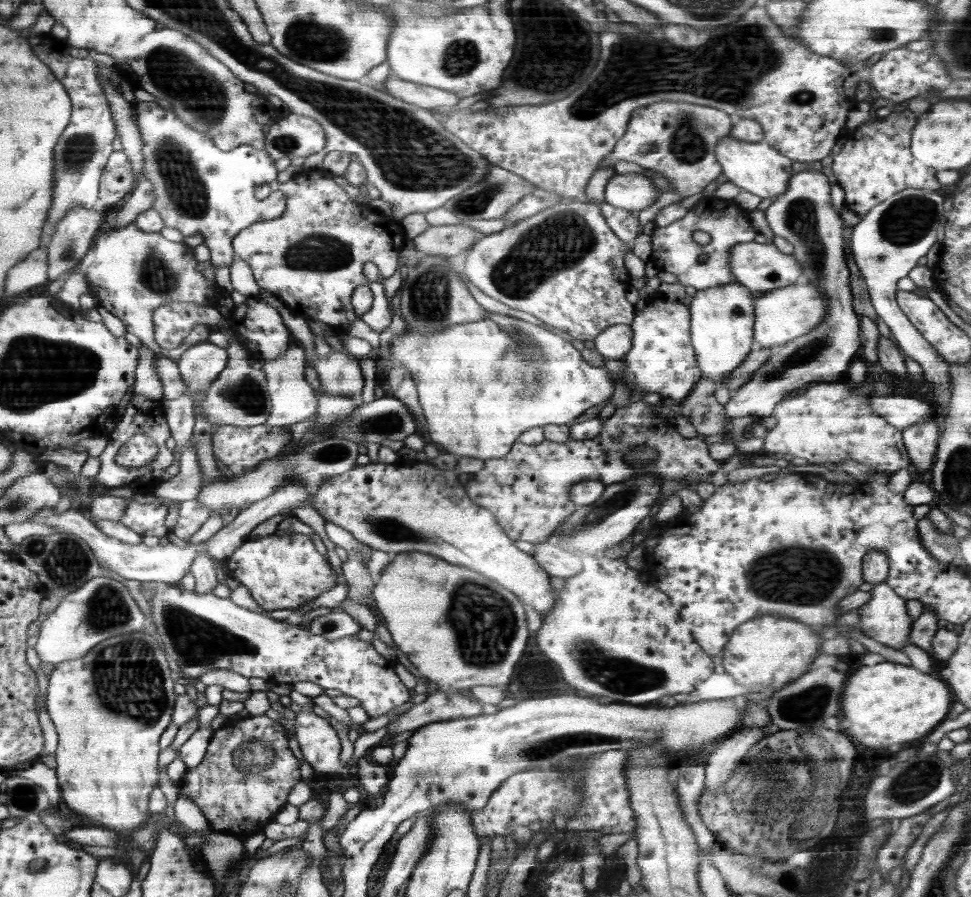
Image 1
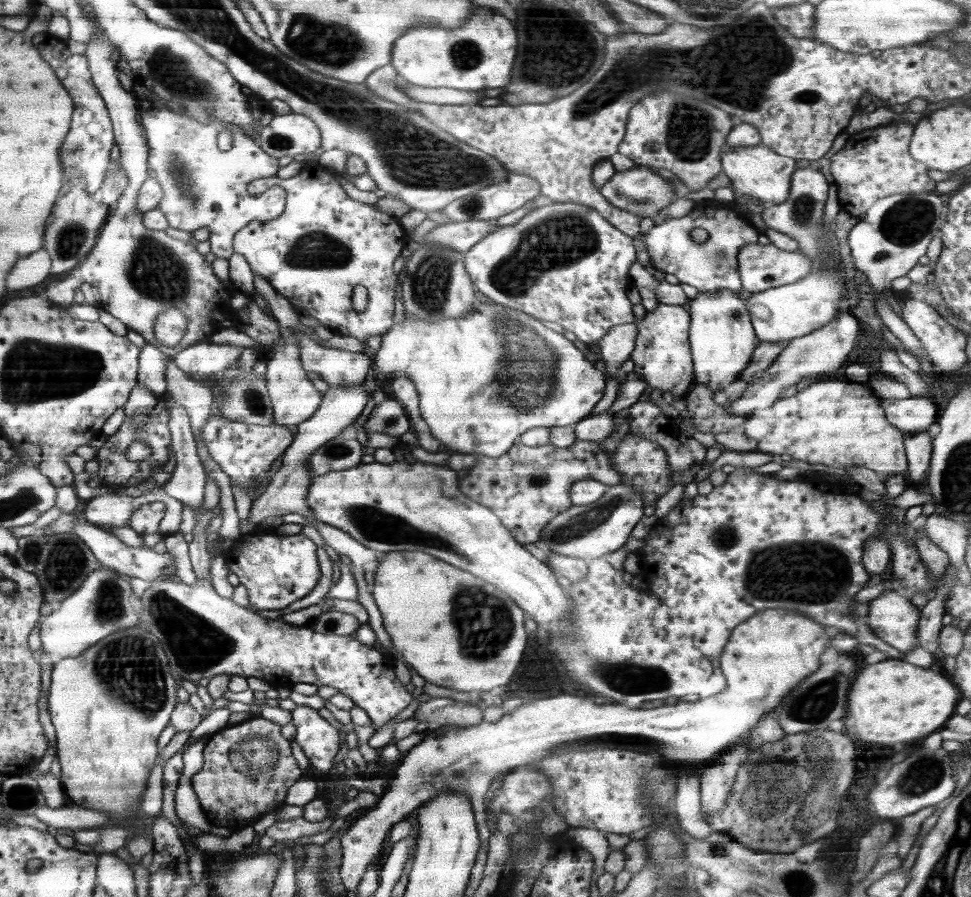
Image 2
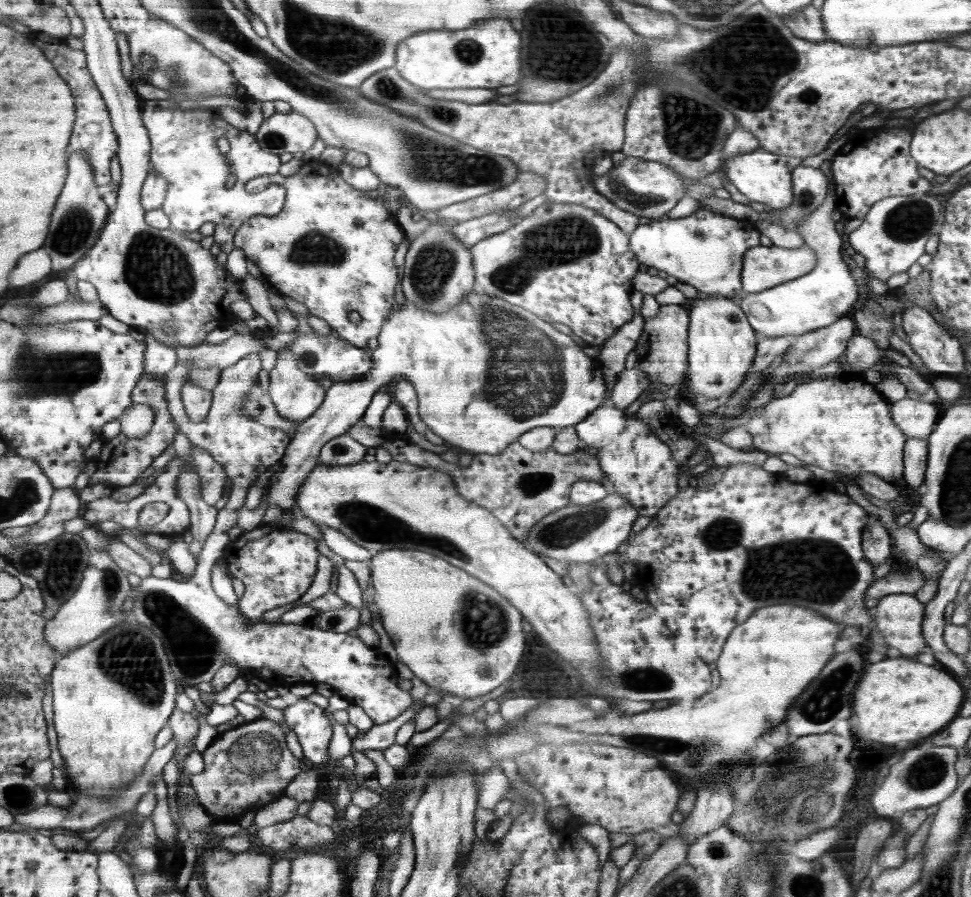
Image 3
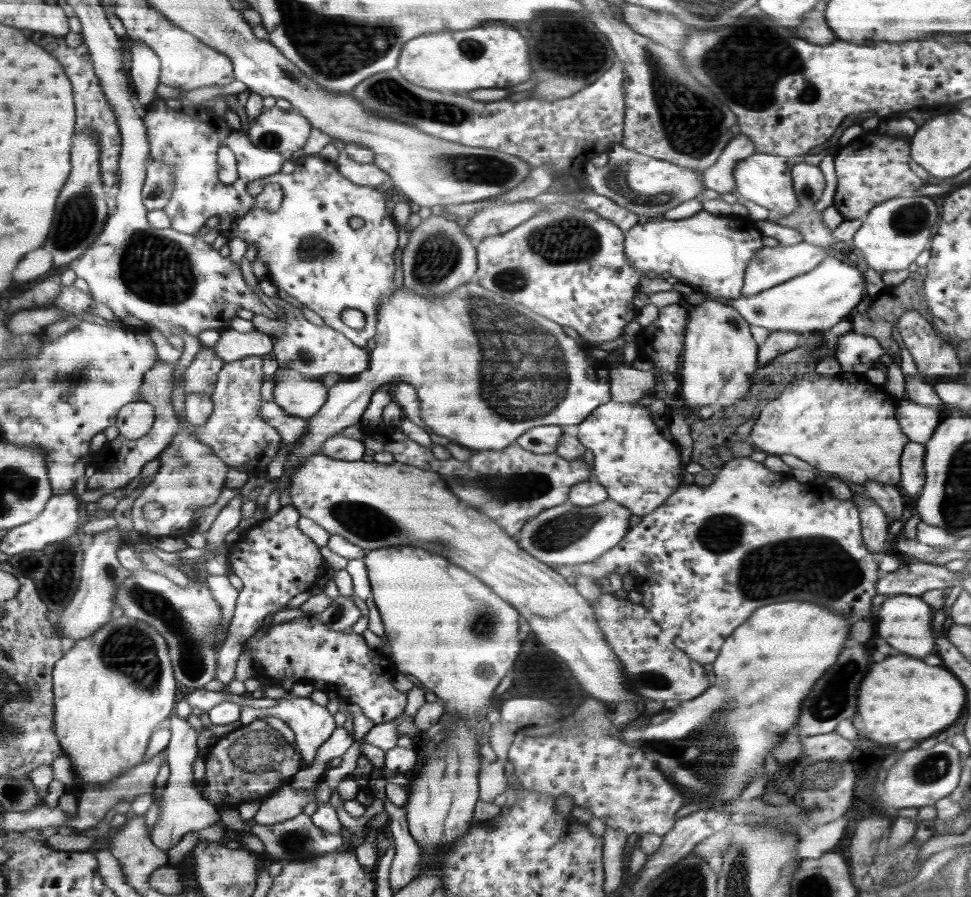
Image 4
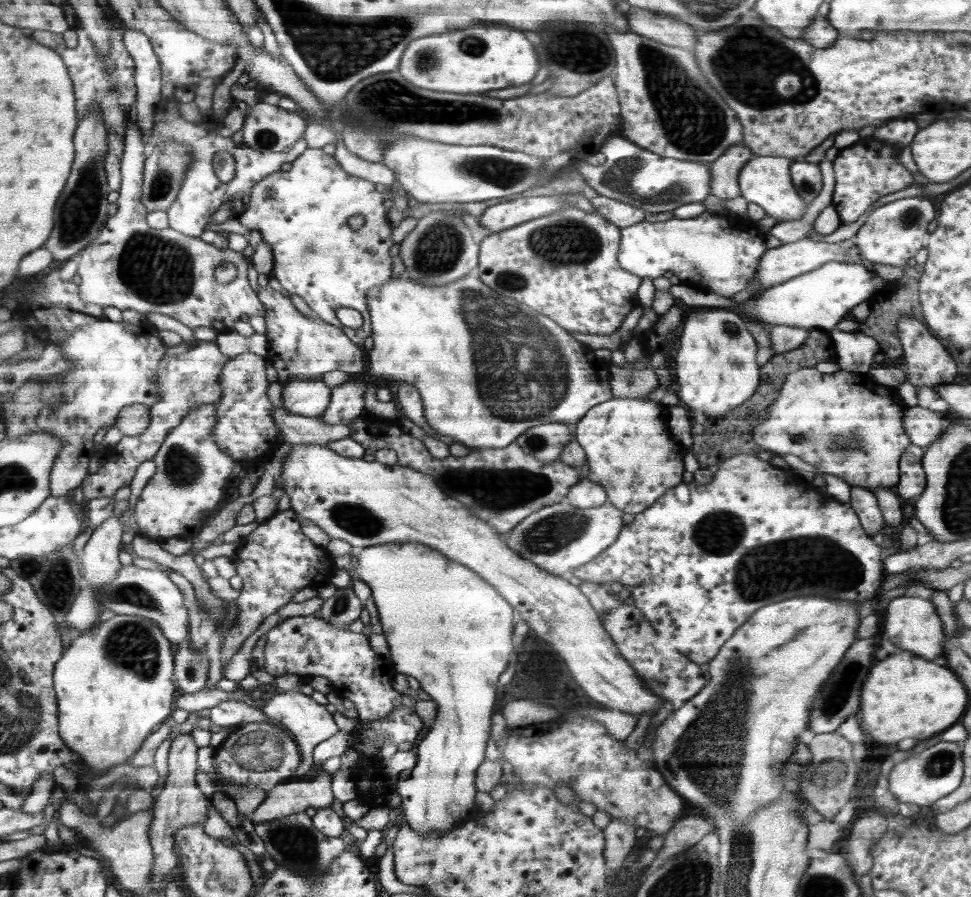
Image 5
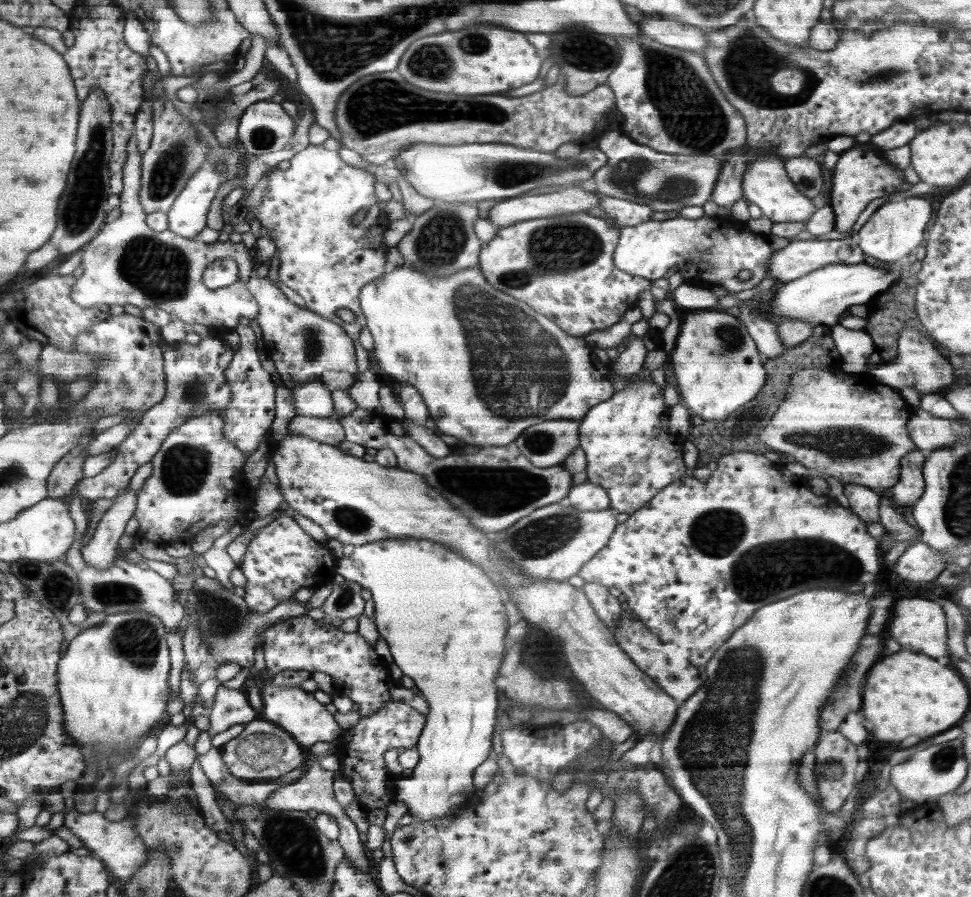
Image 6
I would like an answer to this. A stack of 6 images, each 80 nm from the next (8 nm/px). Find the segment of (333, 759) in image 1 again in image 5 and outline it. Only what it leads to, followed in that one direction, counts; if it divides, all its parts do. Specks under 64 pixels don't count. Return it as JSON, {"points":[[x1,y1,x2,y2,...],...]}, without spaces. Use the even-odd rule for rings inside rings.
{"points":[[266,688,266,696,264,698,266,703,260,708,262,714,269,716,274,721,280,721,288,732,292,733,294,738,297,739,301,754,304,755,301,768,297,769,295,774,296,780,299,780,302,776,307,776,313,765,312,751,314,751,314,748,320,742,324,742,323,740,328,740,328,738,334,736,338,732,338,726,332,720,332,713,328,712,324,705,314,702,310,695,300,694,300,692,294,692,293,690,283,692]]}

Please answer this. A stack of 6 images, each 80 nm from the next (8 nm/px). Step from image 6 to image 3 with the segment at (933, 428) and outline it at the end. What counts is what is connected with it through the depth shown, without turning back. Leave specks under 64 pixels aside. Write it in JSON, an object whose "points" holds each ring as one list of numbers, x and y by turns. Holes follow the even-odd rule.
{"points":[[905,399,893,400,891,414,894,422,908,437,923,438,933,431,940,414,936,410,937,404]]}

